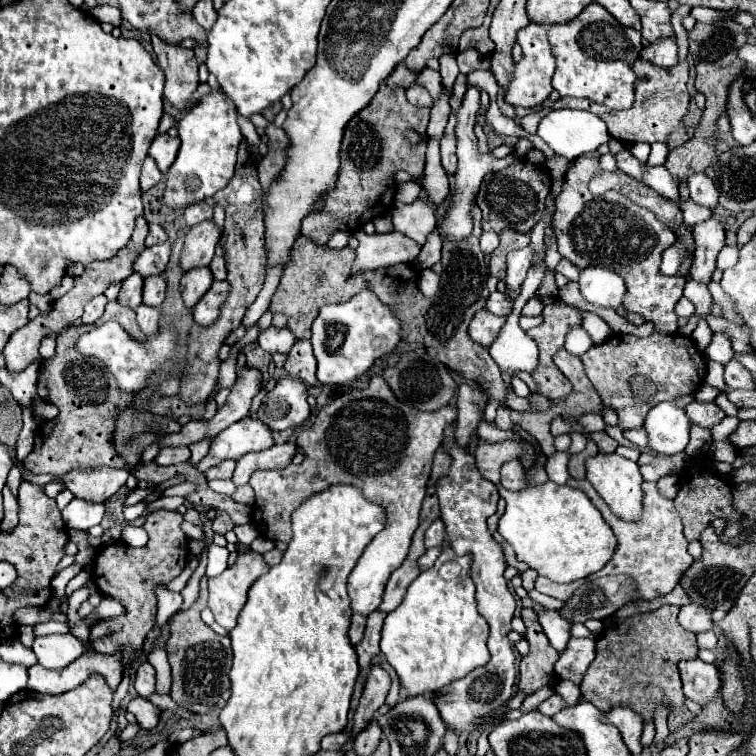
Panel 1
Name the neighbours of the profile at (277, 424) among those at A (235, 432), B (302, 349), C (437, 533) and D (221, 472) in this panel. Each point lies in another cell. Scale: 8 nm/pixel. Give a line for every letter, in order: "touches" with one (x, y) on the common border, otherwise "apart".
A: touches (264, 423)
B: touches (300, 379)
C: apart
D: apart

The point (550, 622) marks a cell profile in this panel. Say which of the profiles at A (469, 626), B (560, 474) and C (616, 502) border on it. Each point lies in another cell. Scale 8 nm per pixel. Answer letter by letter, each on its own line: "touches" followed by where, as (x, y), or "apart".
A: apart
B: apart
C: apart

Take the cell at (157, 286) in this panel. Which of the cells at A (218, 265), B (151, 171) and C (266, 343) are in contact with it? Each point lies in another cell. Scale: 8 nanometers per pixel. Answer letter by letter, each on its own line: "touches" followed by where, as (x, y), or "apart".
A: apart
B: apart
C: apart

